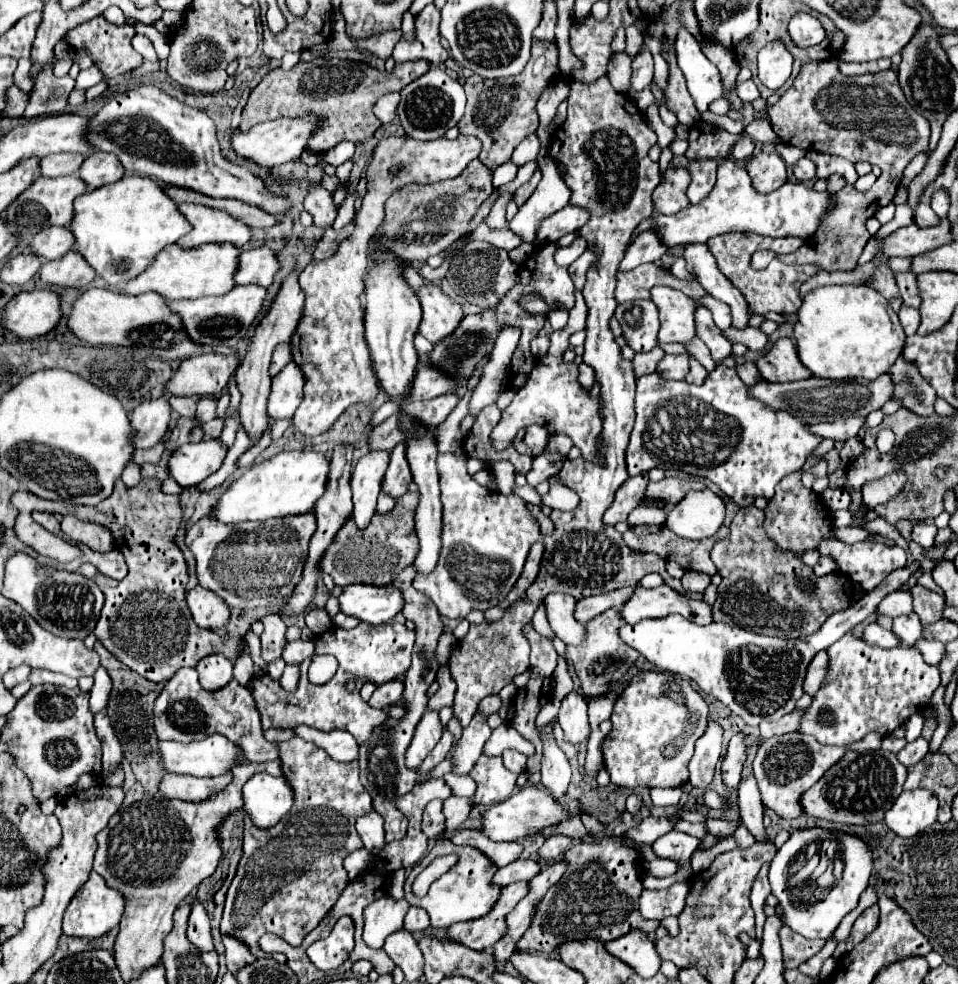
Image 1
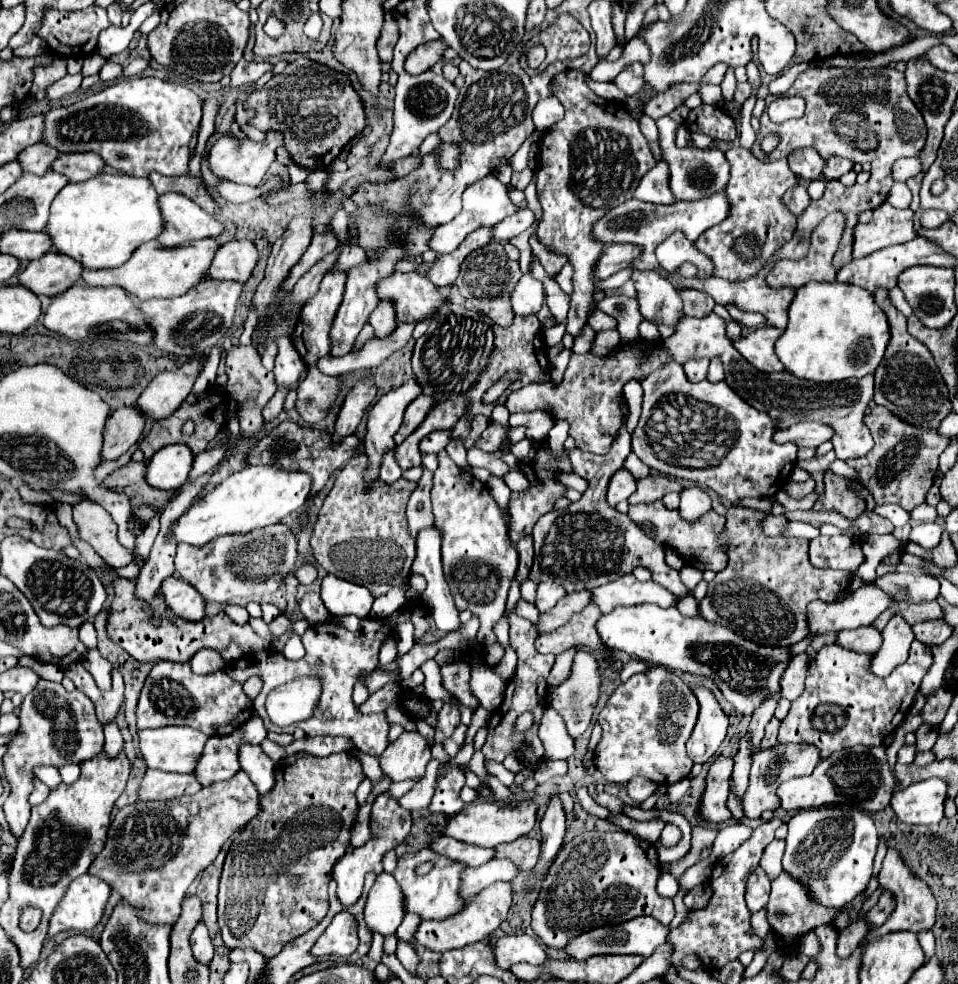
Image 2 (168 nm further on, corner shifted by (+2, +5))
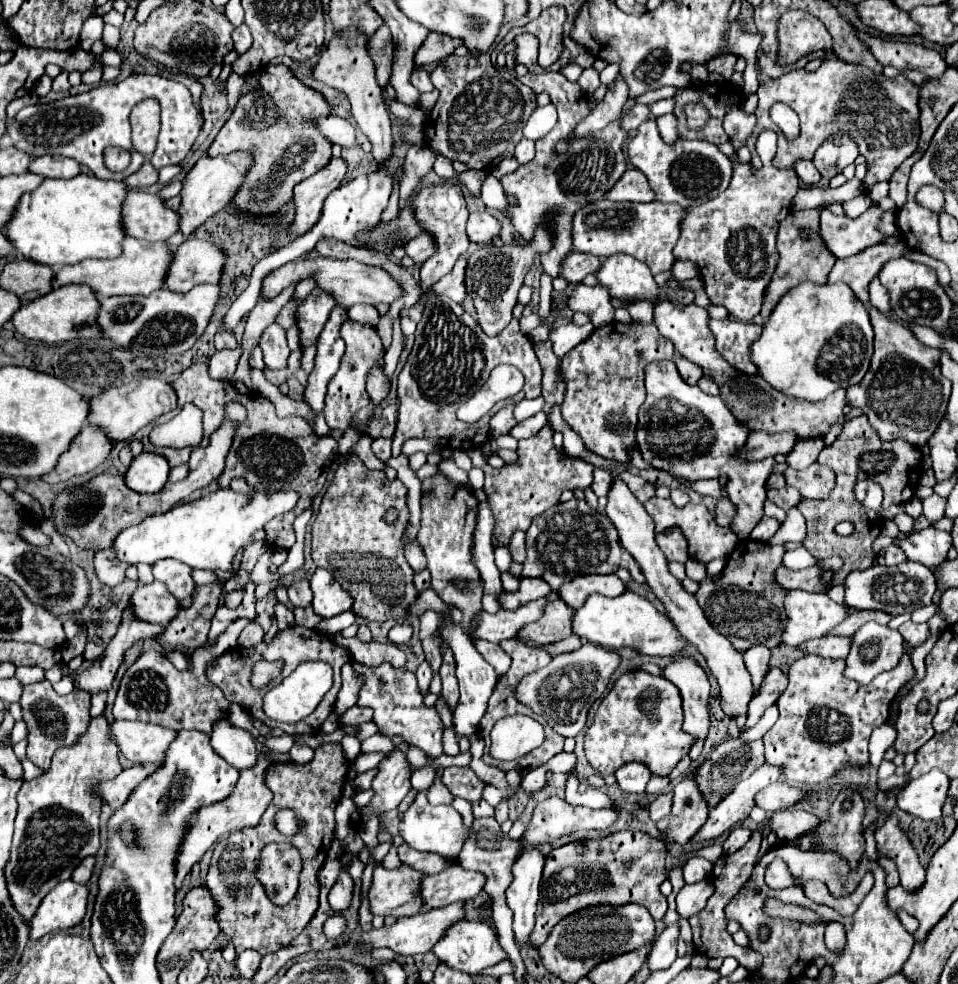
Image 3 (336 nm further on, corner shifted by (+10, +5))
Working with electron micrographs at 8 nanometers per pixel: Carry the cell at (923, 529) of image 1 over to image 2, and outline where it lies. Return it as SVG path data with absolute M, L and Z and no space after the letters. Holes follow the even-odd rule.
M931 522L931 524L919 524L919 526L915 526L911 530L907 540L919 544L921 548L931 550L931 548L935 548L941 542L941 526L935 524L935 522Z

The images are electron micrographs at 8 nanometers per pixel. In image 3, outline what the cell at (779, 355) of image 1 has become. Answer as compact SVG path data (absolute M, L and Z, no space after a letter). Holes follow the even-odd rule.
M709 320L709 328L715 336L717 352L737 370L745 374L757 374L759 368L751 360L751 344L759 340L763 326L755 322L737 320Z

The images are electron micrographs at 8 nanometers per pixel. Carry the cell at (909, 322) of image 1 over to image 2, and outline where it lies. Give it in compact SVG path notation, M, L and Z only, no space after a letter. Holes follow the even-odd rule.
M895 286L895 288L891 288L889 290L889 300L891 300L891 304L903 314L903 316L911 316L913 312L911 312L911 308L909 308L909 304L907 304L907 300L905 300L905 296L903 296L903 292Z

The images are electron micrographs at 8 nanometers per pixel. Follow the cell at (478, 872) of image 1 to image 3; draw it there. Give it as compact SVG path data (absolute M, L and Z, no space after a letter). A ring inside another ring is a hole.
M381 864L373 870L373 884L369 890L369 904L375 916L415 916L423 908L423 898L419 884L423 872L417 872L409 866L399 866L387 870Z

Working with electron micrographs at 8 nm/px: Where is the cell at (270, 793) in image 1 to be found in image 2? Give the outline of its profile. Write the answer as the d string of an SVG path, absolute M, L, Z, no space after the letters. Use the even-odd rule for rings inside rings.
M243 742L239 746L239 762L241 762L243 772L251 778L251 782L255 782L255 786L259 788L261 794L265 794L273 788L273 784L275 784L275 776L273 776L275 764L263 752L261 746Z

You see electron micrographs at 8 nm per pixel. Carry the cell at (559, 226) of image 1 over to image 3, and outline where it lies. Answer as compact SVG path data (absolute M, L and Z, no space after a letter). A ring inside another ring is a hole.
M487 210L471 212L467 220L467 236L475 244L491 244L495 236L501 234L501 224Z

